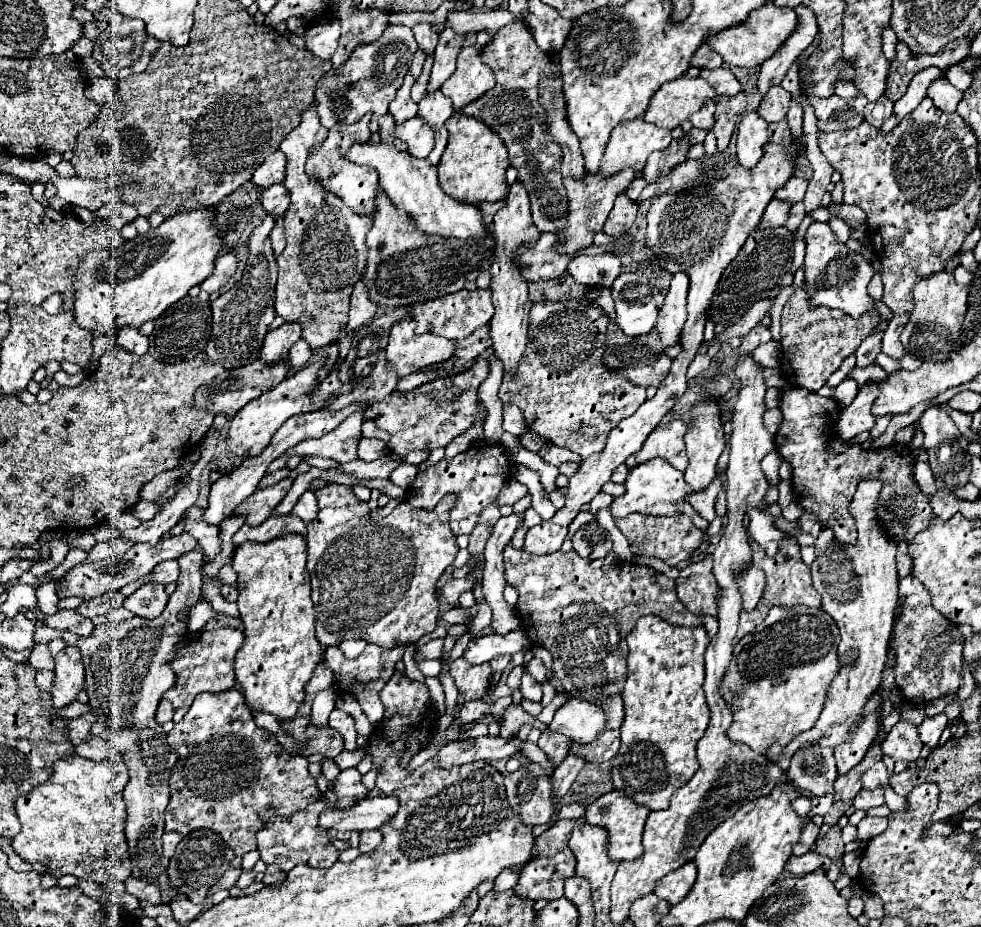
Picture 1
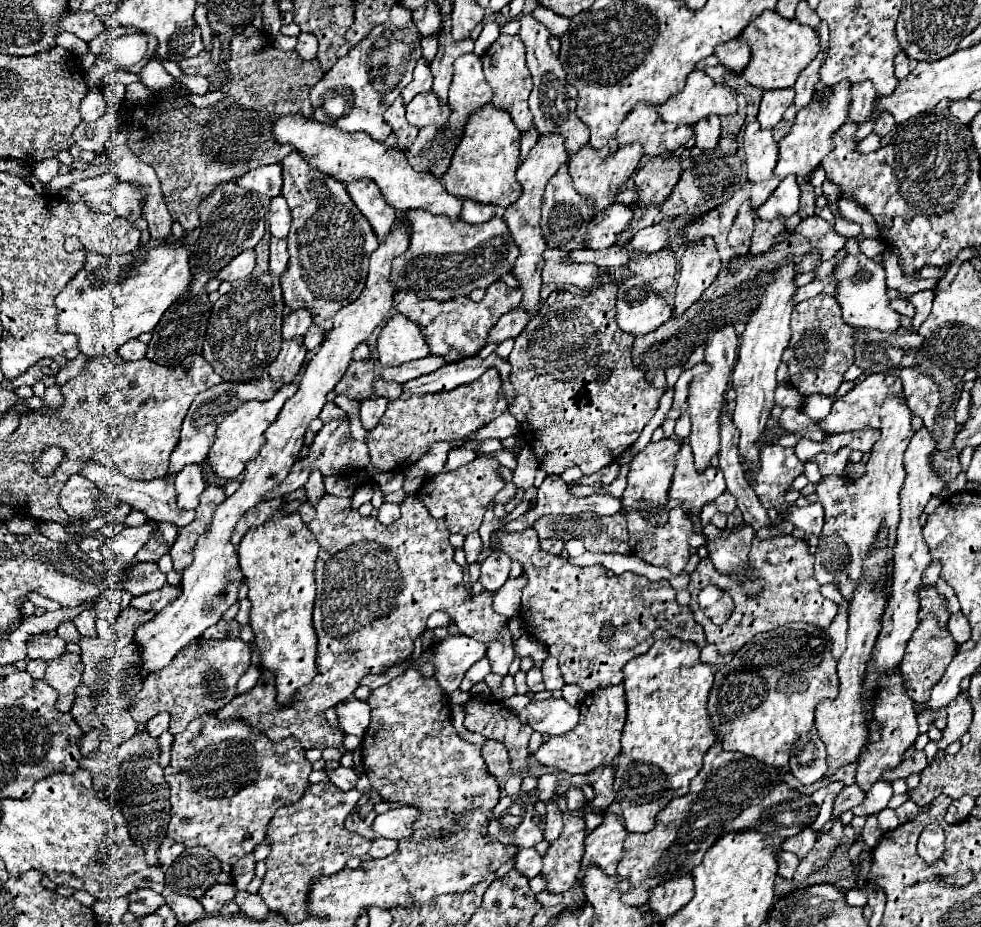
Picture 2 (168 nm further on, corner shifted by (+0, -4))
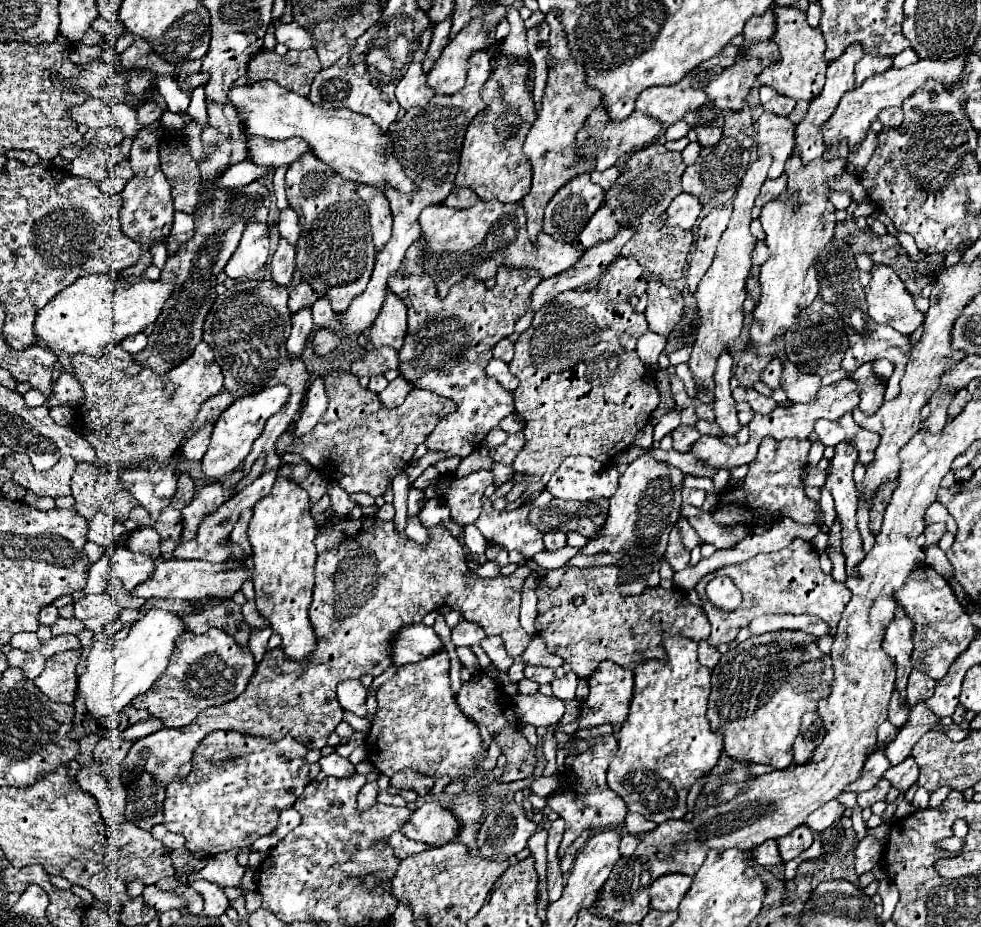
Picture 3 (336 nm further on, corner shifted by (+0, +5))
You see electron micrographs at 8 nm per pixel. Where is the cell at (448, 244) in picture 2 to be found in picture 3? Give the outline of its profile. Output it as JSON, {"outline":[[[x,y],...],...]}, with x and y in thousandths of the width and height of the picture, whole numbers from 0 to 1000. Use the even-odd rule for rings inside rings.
{"outline":[[[509,216],[486,218],[480,224],[466,227],[456,224],[452,220],[435,222],[429,229],[429,246],[435,257],[435,274],[433,274],[433,296],[437,296],[445,311],[448,319],[456,317],[458,311],[474,300],[476,296],[484,296],[488,302],[503,300],[509,287],[519,289],[547,289],[556,300],[568,298],[582,289],[592,276],[594,270],[584,268],[578,261],[570,261],[560,252],[551,250],[545,261],[539,261],[533,235],[533,222],[515,220]]]}

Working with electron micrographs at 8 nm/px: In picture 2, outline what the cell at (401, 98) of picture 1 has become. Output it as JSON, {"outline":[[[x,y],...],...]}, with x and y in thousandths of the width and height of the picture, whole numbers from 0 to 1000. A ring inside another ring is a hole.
{"outline":[[[427,64],[423,74],[421,74],[421,87],[409,98],[411,111],[415,113],[423,102],[435,100],[439,96],[439,90],[441,90],[441,81],[437,77],[437,68],[433,64]]]}

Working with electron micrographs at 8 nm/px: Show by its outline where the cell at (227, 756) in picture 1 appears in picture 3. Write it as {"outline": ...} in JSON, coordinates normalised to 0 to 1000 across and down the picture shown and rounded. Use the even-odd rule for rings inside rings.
{"outline":[[[215,790],[213,796],[203,803],[197,816],[197,833],[189,841],[170,850],[170,861],[166,865],[166,891],[172,898],[187,900],[191,906],[189,915],[207,923],[219,923],[238,915],[256,913],[262,904],[282,895],[286,874],[297,869],[307,859],[315,837],[311,813],[313,807],[297,794],[280,800],[274,796],[250,794],[244,790]]]}

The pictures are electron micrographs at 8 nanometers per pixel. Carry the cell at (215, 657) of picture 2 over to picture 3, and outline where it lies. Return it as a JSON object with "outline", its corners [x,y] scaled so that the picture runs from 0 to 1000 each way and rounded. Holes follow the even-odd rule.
{"outline":[[[213,677],[209,684],[197,684],[191,680],[180,686],[170,723],[160,731],[152,746],[146,746],[136,755],[136,762],[148,764],[170,785],[185,785],[195,781],[205,766],[231,759],[248,749],[258,725],[260,712],[254,699],[244,699],[233,684],[221,677]]]}

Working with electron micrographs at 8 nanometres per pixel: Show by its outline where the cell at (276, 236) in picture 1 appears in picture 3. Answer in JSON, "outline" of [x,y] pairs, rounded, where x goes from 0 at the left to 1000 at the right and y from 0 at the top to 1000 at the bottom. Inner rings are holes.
{"outline":[[[291,257],[284,259],[284,268],[282,268],[278,283],[276,283],[276,296],[278,296],[278,302],[288,311],[293,311],[299,302],[301,272],[303,272],[303,268],[297,265]]]}

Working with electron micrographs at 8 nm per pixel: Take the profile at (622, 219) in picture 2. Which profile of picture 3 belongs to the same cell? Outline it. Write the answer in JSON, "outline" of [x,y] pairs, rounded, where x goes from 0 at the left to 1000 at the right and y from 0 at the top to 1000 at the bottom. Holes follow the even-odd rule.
{"outline":[[[613,222],[611,229],[604,231],[604,235],[600,237],[600,242],[594,246],[594,250],[586,257],[584,265],[600,270],[602,265],[607,265],[611,261],[623,259],[629,250],[631,250],[631,244],[625,237],[625,229],[621,229],[621,224]]]}

